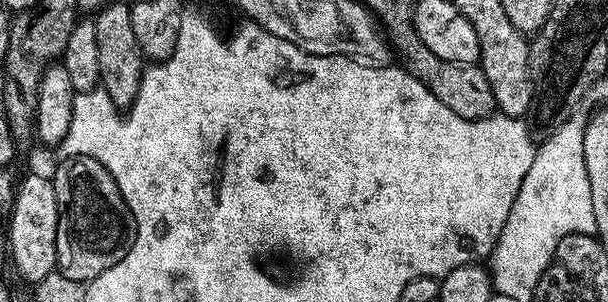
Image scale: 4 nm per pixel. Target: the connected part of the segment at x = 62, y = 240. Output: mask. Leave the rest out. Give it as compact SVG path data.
M58 170L52 174L58 201L57 269L77 282L89 284L100 272L124 260L138 233L138 222L132 216L112 172L94 170Z

